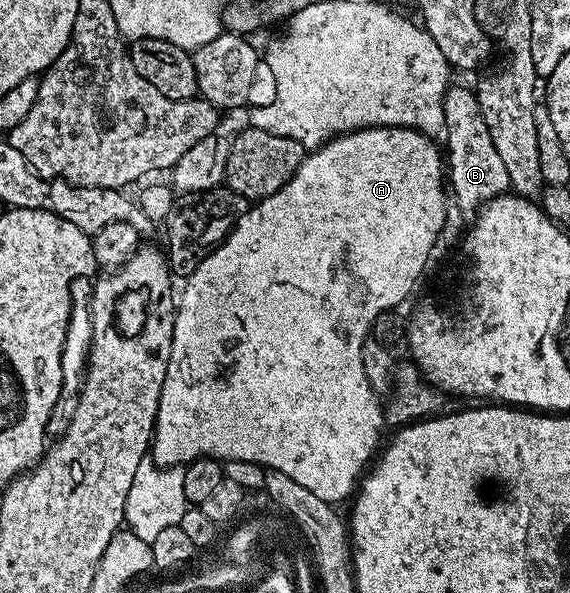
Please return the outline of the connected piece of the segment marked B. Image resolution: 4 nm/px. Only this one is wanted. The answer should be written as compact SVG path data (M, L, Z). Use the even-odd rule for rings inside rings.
M452 84L445 95L443 106L447 128L445 165L449 170L449 189L453 196L453 205L463 213L475 215L494 197L502 197L511 189L509 170L497 153L497 147L493 145L493 135L489 135L489 127L485 127L479 100L470 88L467 90L463 85Z

